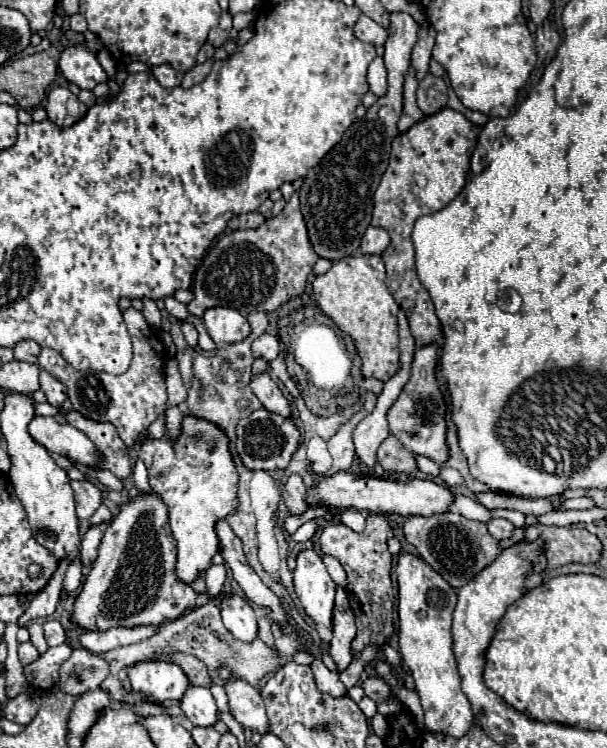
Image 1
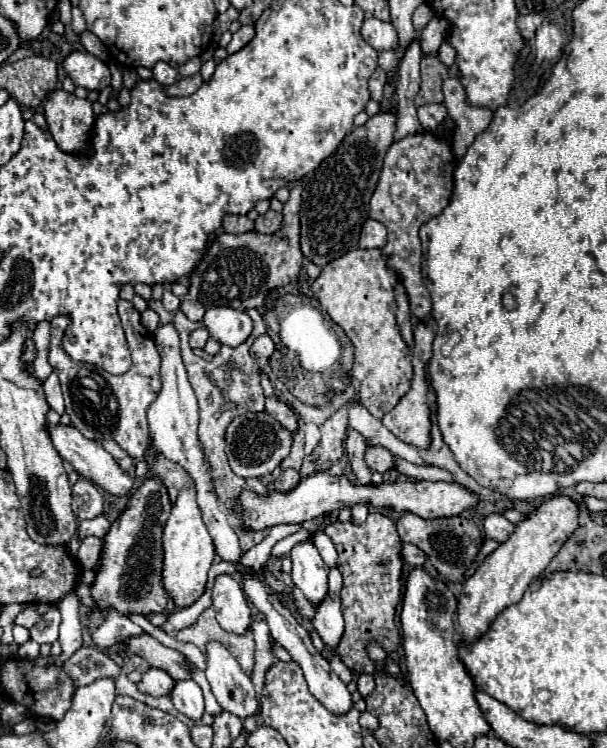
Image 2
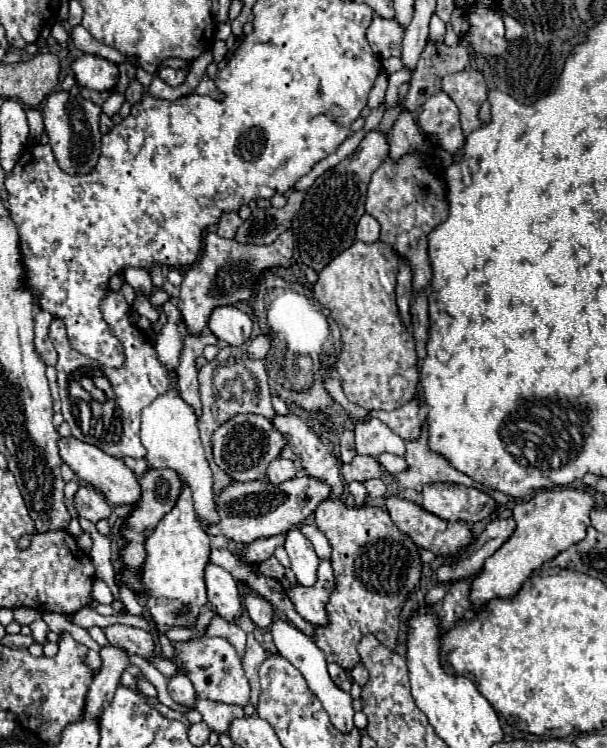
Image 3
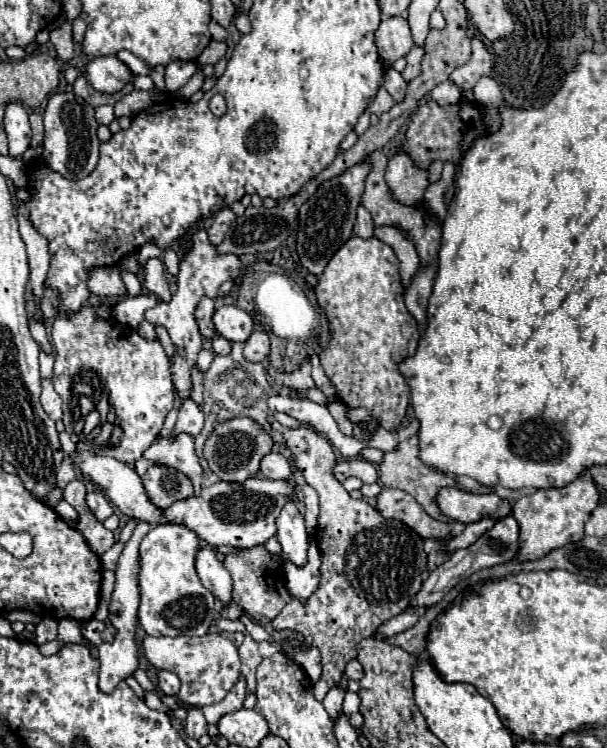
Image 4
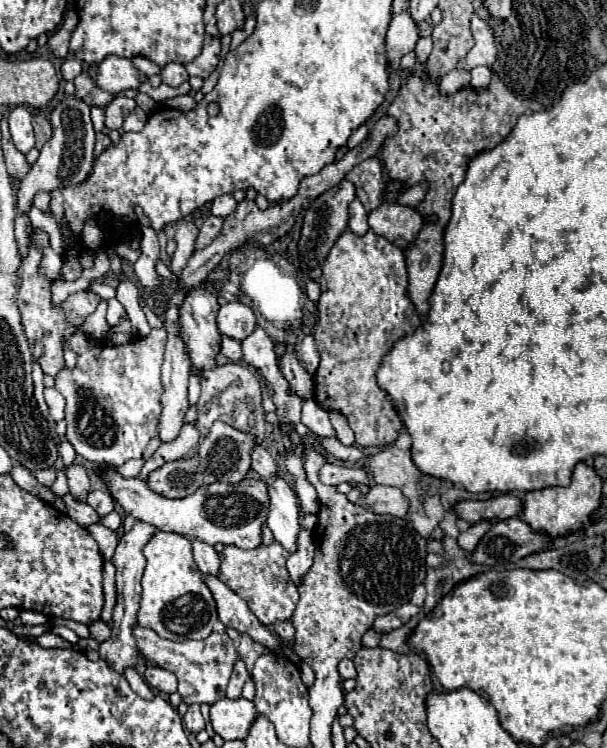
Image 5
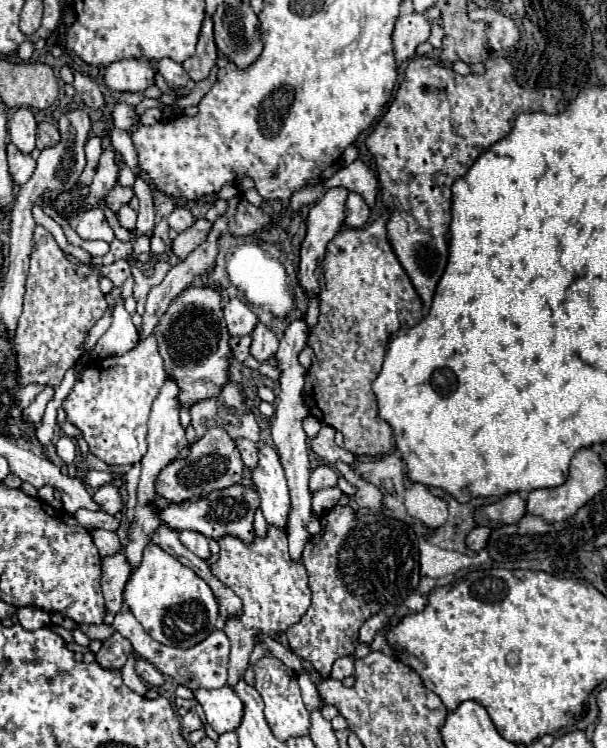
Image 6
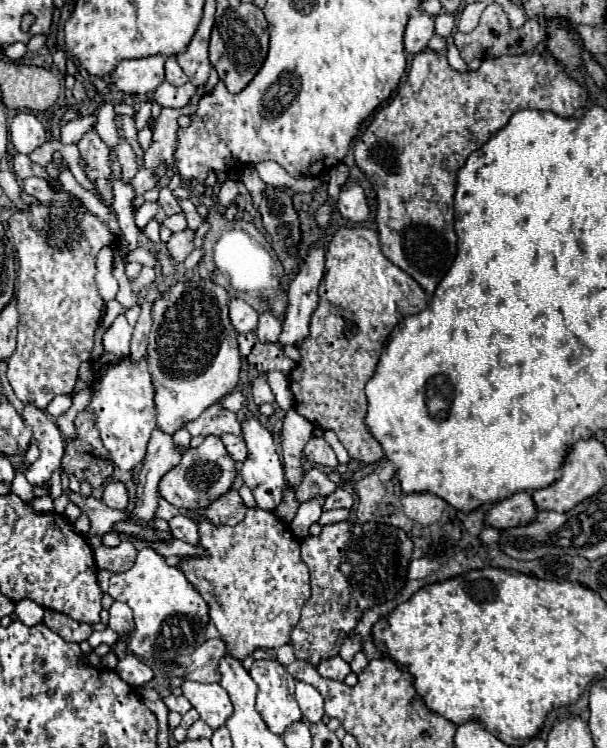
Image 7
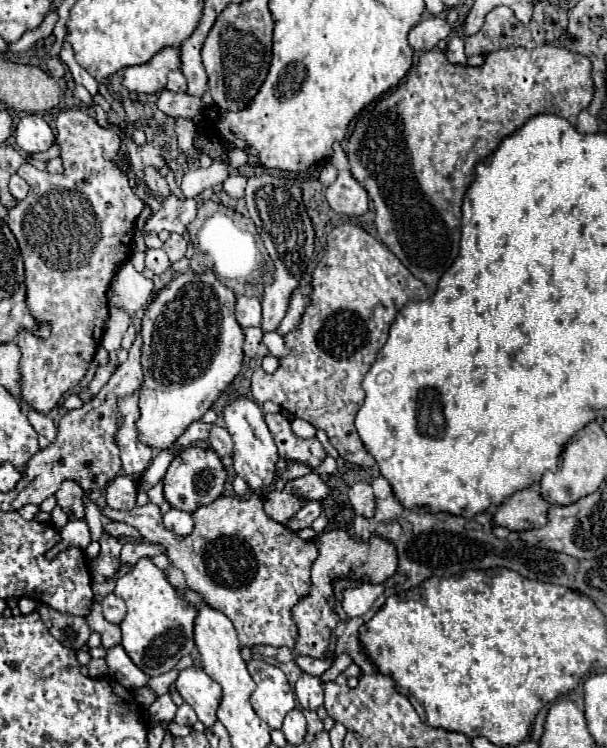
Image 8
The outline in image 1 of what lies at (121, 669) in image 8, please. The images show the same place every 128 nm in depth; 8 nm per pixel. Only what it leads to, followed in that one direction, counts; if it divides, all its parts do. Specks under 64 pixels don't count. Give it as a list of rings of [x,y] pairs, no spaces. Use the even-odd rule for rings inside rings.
[[[190,686],[182,696],[182,712],[194,726],[214,726],[218,722],[218,708],[212,692],[202,686]]]

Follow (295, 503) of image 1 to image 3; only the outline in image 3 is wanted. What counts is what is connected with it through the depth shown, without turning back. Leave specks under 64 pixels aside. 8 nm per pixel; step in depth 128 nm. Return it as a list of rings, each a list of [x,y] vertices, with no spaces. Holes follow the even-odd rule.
[[[276,458],[270,466],[268,466],[268,480],[272,484],[282,484],[286,480],[292,480],[296,476],[296,468],[292,460],[284,460],[284,458]]]

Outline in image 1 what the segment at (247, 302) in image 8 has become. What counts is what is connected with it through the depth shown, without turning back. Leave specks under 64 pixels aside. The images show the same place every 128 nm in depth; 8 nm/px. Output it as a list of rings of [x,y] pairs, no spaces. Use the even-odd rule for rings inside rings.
[[[222,306],[208,308],[202,318],[204,318],[204,326],[206,326],[210,338],[216,344],[240,342],[250,334],[250,324],[234,308],[222,308]]]

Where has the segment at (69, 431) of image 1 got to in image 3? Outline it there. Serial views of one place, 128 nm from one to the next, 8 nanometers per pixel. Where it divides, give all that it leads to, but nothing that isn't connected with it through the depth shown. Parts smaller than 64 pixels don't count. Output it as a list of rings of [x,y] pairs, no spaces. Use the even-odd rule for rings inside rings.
[[[74,436],[60,438],[58,448],[60,448],[62,462],[66,462],[80,480],[84,480],[84,482],[92,484],[96,490],[100,490],[110,504],[130,504],[130,506],[134,506],[138,502],[140,484],[138,484],[134,472],[130,468],[126,468],[126,464],[120,458],[114,458],[114,456],[102,452],[100,448],[96,448],[88,442],[82,442]]]

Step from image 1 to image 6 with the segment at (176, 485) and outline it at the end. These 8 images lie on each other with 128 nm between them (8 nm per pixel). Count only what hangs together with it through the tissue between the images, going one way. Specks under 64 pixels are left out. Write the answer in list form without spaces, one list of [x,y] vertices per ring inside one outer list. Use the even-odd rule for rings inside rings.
[[[152,542],[144,548],[142,564],[126,582],[124,604],[154,640],[168,646],[196,646],[216,630],[218,622],[218,602],[206,582]]]

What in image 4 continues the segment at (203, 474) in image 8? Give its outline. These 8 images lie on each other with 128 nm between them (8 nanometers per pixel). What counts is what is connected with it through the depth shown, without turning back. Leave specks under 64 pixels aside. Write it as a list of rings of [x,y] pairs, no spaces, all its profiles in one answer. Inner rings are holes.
[[[238,416],[216,426],[204,445],[203,455],[220,480],[244,482],[246,478],[256,476],[256,472],[260,470],[260,460],[272,452],[272,444],[272,436],[256,420],[248,416]],[[150,466],[142,476],[142,482],[150,502],[160,510],[170,508],[178,500],[186,500],[194,492],[190,478],[166,466]]]

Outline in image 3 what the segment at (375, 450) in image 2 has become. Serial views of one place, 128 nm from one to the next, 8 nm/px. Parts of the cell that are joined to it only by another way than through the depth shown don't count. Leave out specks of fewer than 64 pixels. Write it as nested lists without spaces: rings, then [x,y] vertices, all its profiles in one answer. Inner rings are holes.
[[[356,456],[350,464],[342,466],[342,478],[346,482],[352,480],[370,480],[370,478],[380,478],[382,468],[380,462],[374,456]]]

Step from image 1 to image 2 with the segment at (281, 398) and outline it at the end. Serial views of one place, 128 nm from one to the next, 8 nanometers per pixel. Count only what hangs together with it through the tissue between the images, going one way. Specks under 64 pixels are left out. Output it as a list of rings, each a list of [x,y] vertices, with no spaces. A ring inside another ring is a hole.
[[[266,396],[266,412],[276,418],[282,426],[286,426],[290,432],[294,432],[298,428],[298,420],[296,420],[296,414],[294,410],[284,404],[278,396]]]

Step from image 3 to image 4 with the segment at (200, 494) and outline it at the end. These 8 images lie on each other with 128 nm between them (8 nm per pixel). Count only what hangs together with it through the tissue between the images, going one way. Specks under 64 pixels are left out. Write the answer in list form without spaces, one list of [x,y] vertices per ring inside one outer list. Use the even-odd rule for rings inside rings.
[[[180,432],[178,436],[158,436],[152,446],[144,452],[144,458],[170,466],[186,474],[194,484],[194,496],[202,492],[202,476],[204,470],[200,466],[200,458],[194,448],[194,436],[188,432]]]

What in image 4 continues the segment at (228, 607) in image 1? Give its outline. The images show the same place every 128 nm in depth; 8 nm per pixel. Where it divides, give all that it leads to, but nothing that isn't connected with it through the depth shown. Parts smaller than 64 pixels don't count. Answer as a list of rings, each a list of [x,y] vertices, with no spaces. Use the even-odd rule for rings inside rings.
[[[210,546],[200,548],[196,556],[196,570],[206,590],[210,590],[218,602],[222,602],[224,606],[230,606],[232,604],[232,578],[228,570],[224,568],[224,564],[216,560],[214,548]]]

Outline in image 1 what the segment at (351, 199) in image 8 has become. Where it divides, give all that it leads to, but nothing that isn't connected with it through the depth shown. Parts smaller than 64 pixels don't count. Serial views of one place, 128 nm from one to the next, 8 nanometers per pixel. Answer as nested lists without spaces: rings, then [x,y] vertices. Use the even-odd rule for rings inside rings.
[[[370,226],[362,238],[362,252],[364,254],[382,254],[390,246],[390,236],[382,228]]]

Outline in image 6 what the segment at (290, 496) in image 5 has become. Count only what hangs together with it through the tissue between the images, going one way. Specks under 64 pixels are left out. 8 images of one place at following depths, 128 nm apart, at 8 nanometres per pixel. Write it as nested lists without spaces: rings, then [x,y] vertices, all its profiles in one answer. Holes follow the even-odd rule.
[[[260,446],[260,462],[252,470],[254,486],[260,494],[260,508],[270,526],[286,530],[290,514],[290,496],[280,458],[272,446]]]

